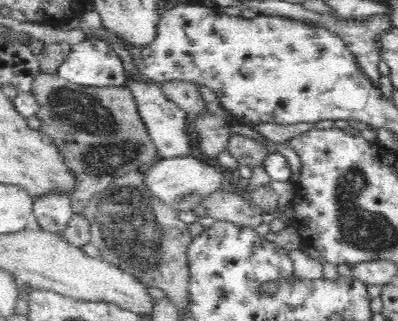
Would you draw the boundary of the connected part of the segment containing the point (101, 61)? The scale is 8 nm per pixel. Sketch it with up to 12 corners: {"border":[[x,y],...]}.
{"border":[[95,36],[72,45],[57,73],[123,87],[122,56]]}

